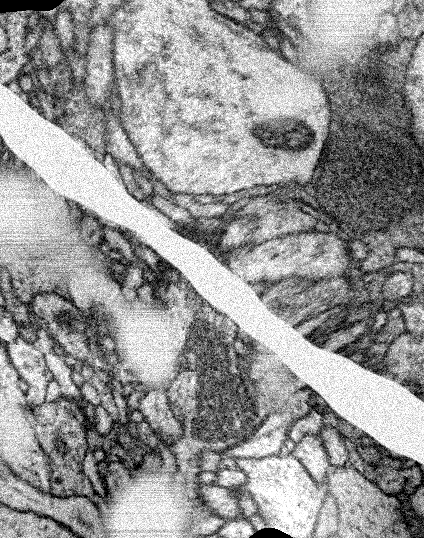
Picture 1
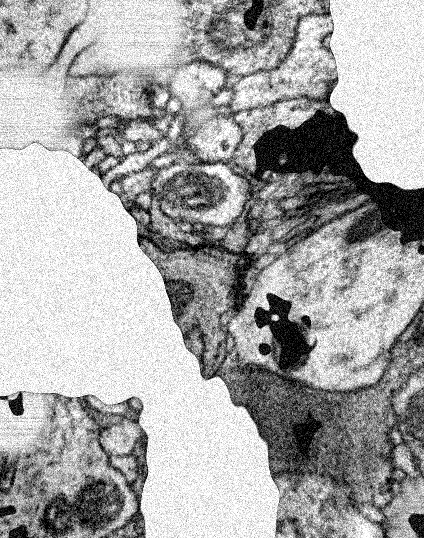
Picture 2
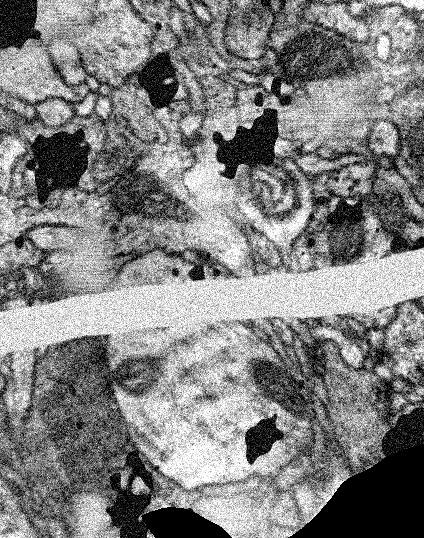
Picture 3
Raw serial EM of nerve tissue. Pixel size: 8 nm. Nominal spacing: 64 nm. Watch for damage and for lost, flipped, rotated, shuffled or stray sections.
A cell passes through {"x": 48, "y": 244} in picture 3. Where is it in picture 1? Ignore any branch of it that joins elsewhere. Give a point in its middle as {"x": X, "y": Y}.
{"x": 292, "y": 255}

